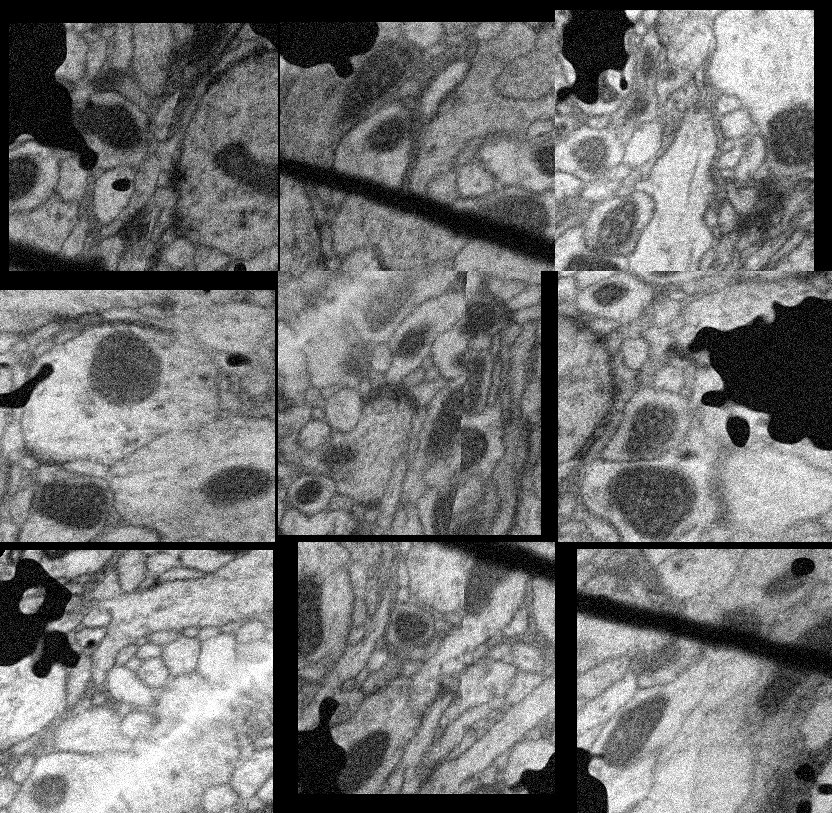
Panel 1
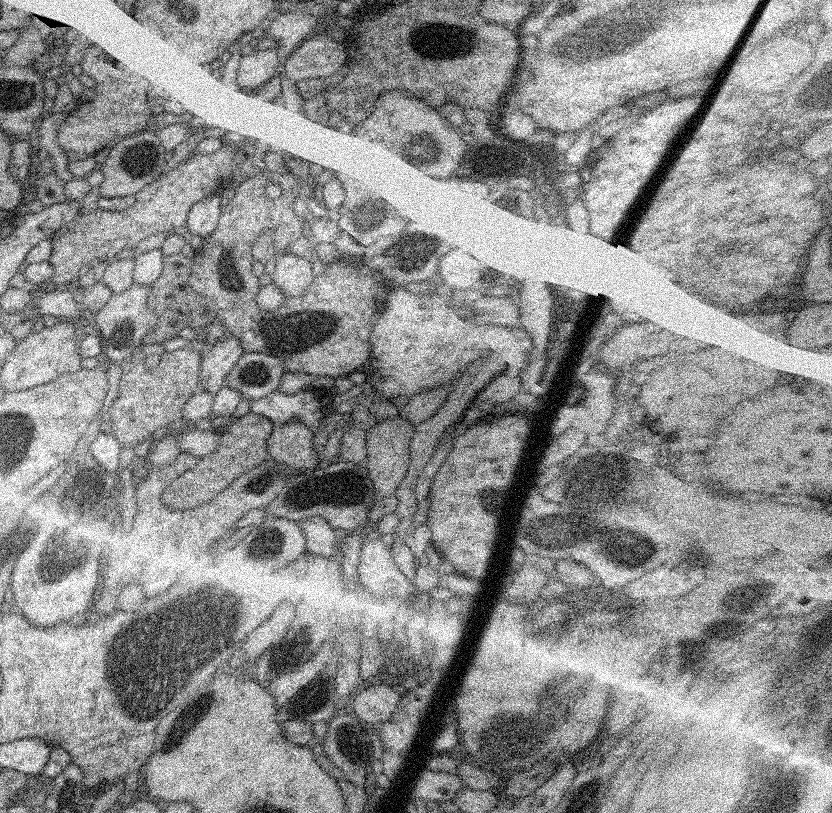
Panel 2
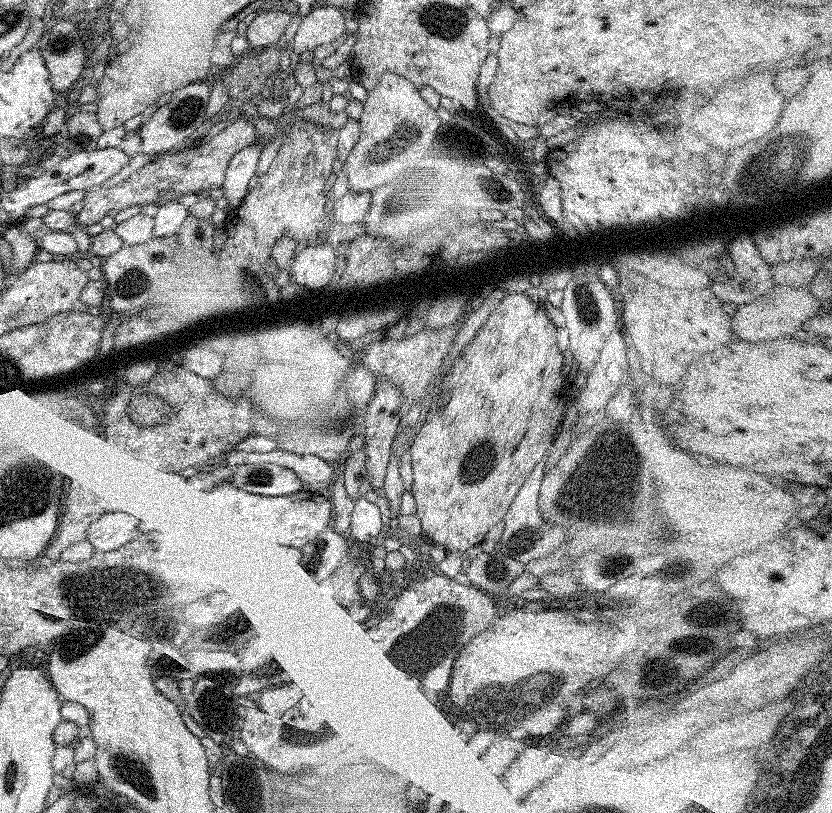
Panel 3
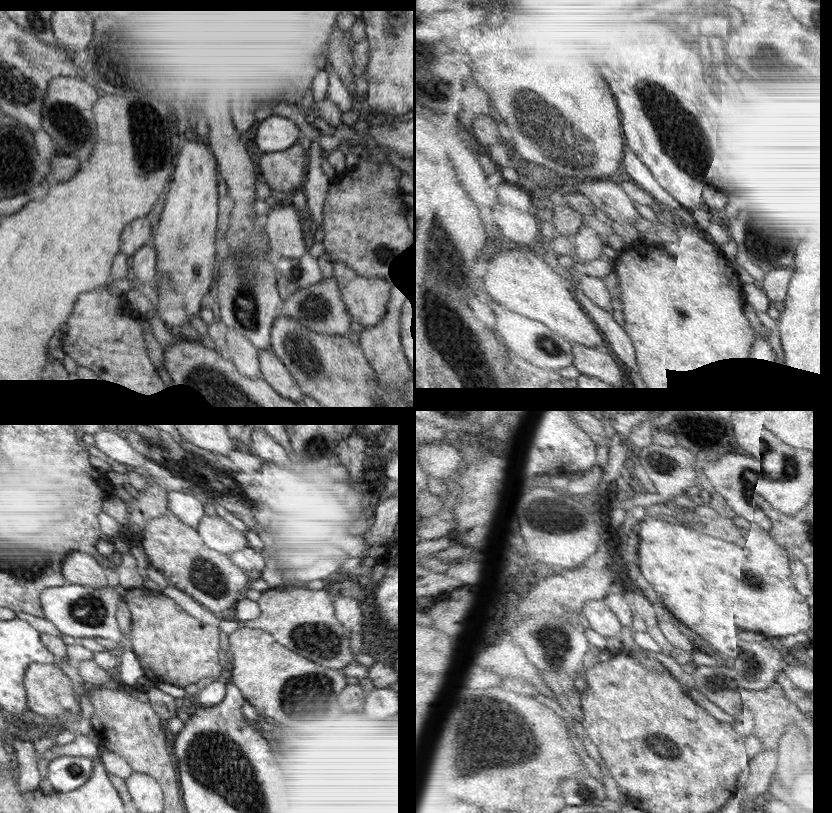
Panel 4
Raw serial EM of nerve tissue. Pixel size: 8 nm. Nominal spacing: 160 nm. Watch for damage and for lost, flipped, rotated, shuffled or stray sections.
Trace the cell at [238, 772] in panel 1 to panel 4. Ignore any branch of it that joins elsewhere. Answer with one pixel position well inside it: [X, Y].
[82, 569]

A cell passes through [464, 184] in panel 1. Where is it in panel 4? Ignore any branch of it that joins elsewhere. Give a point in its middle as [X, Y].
[149, 796]

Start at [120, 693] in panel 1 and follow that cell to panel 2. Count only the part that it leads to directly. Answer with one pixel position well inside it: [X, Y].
[62, 305]

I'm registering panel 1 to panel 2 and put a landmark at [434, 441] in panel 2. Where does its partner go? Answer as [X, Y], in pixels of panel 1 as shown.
[194, 98]

